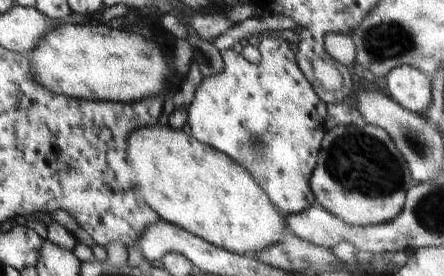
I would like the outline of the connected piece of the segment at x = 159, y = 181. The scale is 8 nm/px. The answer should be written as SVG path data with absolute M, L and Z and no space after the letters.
M169 125L137 128L128 137L126 152L139 193L160 219L182 227L215 247L232 254L255 255L281 241L289 232L284 222L285 215L269 201L267 194L241 164L185 134L182 129L176 130Z

